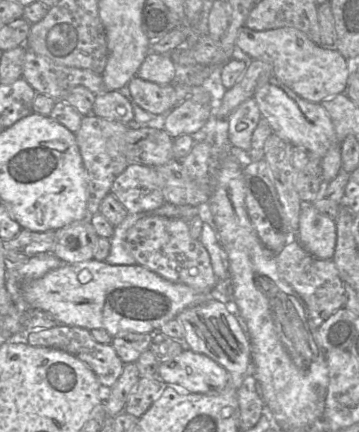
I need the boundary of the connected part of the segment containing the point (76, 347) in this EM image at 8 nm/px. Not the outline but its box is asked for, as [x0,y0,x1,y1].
[22,325,125,391]

